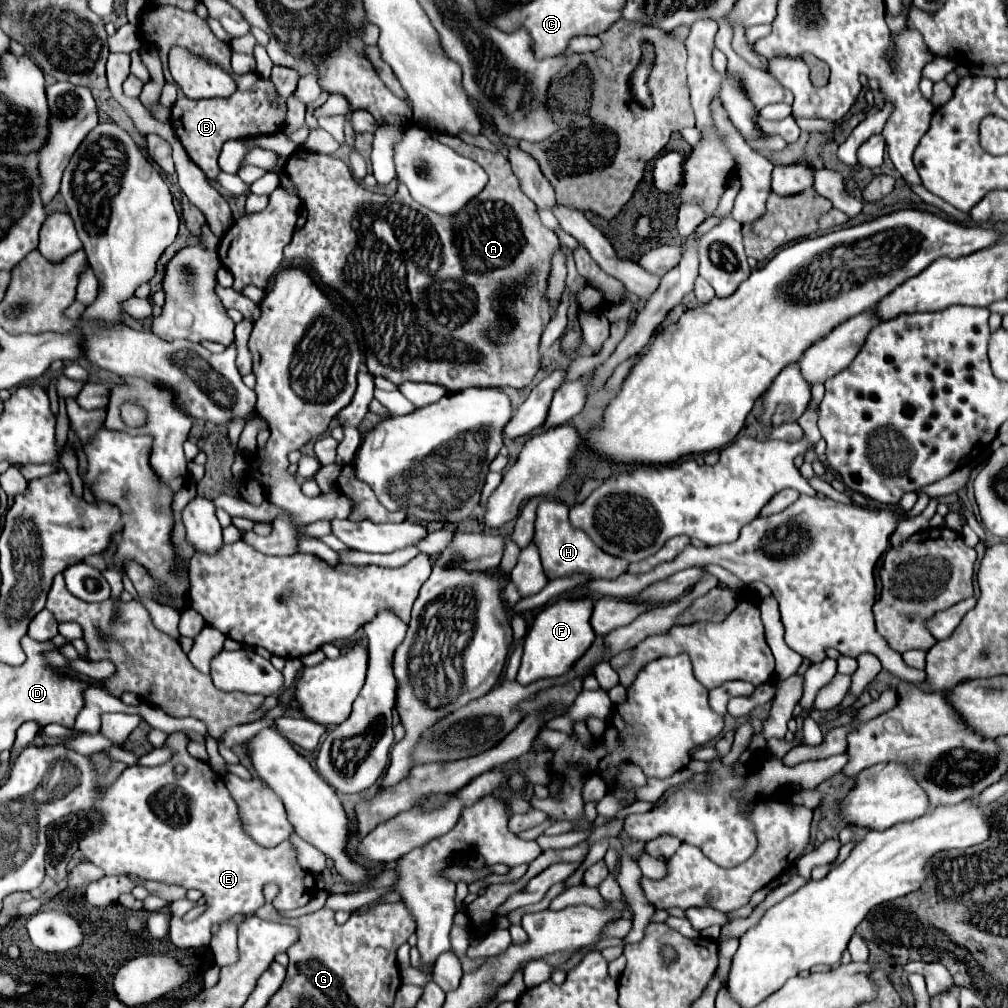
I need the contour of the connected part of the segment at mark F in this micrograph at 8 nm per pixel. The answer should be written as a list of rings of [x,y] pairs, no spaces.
[[[559,598],[555,604],[549,604],[547,608],[543,608],[537,614],[529,634],[525,636],[525,652],[523,652],[521,668],[517,674],[517,682],[527,686],[537,680],[559,678],[567,674],[595,642],[595,632],[591,630],[591,624],[589,624],[591,610],[593,610],[591,598],[579,598],[579,600]]]

